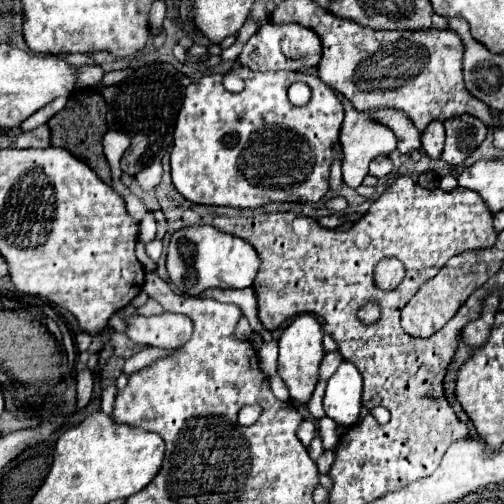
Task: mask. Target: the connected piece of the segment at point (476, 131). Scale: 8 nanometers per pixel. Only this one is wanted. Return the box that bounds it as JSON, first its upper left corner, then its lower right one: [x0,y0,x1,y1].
[442,116,486,164]

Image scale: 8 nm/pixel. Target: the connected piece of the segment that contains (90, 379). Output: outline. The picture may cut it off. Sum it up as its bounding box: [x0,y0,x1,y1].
[76,368,94,408]

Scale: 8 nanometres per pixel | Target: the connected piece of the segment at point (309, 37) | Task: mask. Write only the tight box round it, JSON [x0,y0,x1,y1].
[238,22,322,70]

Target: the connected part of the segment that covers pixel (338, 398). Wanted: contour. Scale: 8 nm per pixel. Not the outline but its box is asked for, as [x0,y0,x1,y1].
[324,362,362,426]

